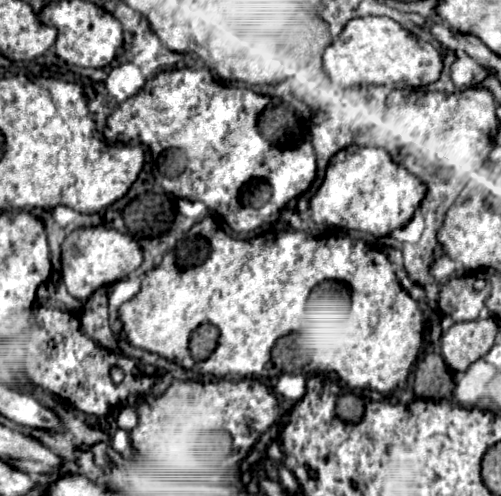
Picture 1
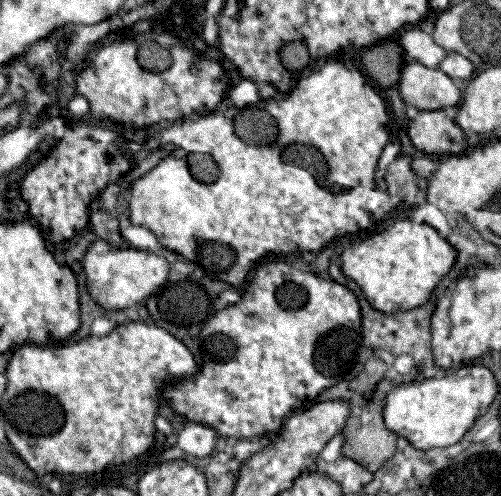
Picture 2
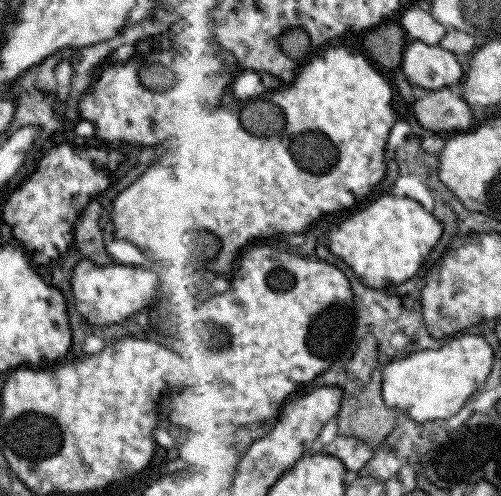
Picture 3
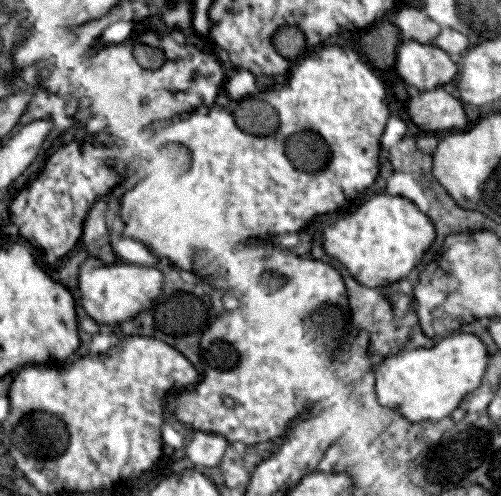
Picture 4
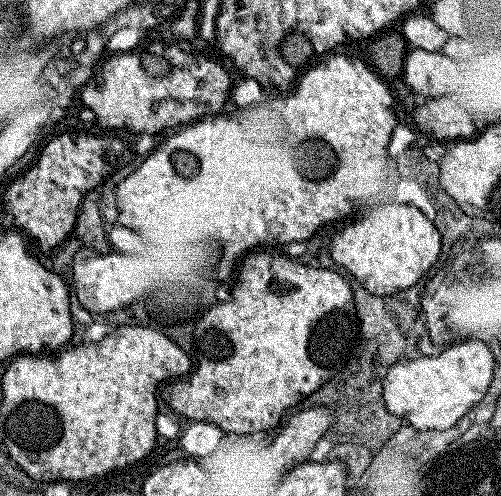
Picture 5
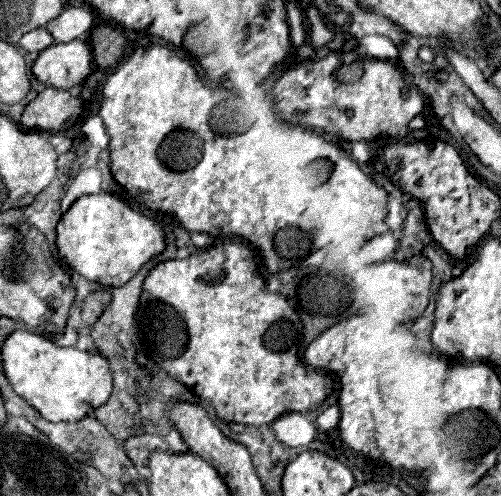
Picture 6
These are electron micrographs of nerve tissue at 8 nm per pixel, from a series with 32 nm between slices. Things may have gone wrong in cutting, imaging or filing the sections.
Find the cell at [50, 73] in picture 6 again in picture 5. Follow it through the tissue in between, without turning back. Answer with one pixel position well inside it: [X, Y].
[435, 76]

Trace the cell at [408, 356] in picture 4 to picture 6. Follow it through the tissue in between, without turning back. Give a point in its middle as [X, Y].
[60, 384]

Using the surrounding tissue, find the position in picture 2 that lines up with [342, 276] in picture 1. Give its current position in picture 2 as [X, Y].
[352, 193]

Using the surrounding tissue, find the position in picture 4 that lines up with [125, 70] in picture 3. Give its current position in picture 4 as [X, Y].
[118, 51]

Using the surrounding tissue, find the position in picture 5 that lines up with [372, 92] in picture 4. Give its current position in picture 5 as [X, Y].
[379, 102]

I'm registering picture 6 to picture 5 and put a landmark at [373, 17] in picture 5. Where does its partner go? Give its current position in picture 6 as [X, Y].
[122, 9]

